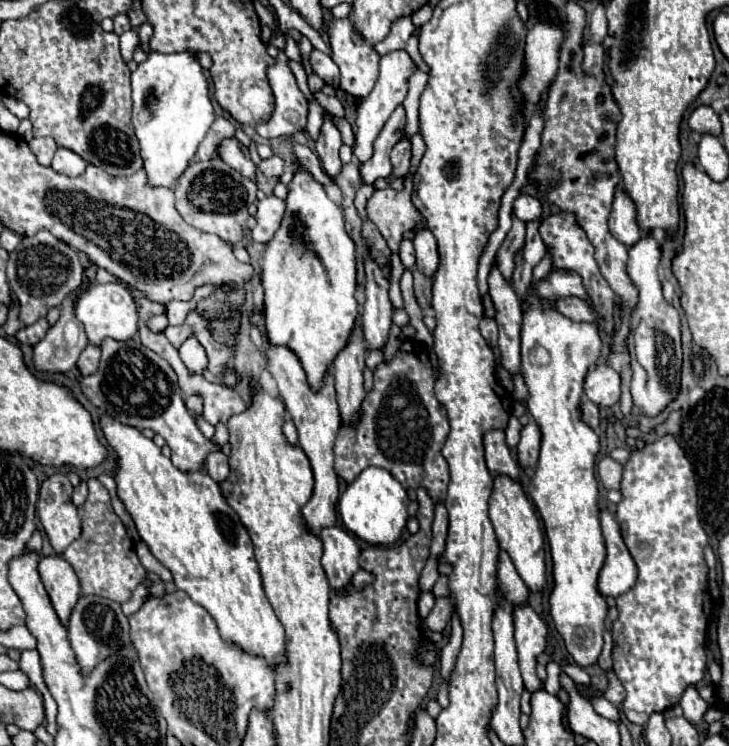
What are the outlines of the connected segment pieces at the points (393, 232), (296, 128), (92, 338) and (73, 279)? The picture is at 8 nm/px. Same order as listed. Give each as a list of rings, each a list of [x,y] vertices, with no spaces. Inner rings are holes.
[[[410,174],[406,180],[404,180],[404,188],[402,190],[394,190],[394,188],[386,188],[386,190],[376,190],[374,196],[368,200],[366,204],[366,212],[368,212],[368,218],[376,224],[376,228],[380,230],[380,234],[384,236],[392,256],[390,256],[390,262],[392,262],[392,284],[390,284],[390,300],[392,300],[392,306],[394,308],[402,308],[402,294],[400,294],[400,278],[404,274],[404,266],[398,258],[398,250],[400,250],[400,242],[402,242],[402,234],[408,232],[408,230],[414,230],[416,226],[424,224],[424,216],[418,212],[418,208],[412,204],[410,200],[410,194],[412,194],[412,188],[414,188],[414,174]]]
[[[284,52],[278,54],[276,62],[268,68],[268,82],[274,94],[274,112],[268,122],[256,124],[256,132],[270,140],[280,136],[294,136],[306,128],[308,100],[296,86],[296,78],[288,66]]]
[[[92,284],[76,304],[76,318],[84,324],[88,342],[100,344],[104,338],[128,340],[138,330],[138,312],[132,294],[122,284]]]
[[[42,230],[32,238],[22,238],[18,248],[8,258],[8,284],[20,300],[20,322],[30,326],[38,318],[44,318],[48,308],[60,306],[62,300],[80,286],[82,266],[76,252],[50,232]]]

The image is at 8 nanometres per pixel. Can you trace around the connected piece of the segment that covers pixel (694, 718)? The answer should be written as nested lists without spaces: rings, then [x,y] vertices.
[[[690,686],[690,688],[686,688],[686,692],[684,692],[682,700],[680,700],[680,708],[684,712],[684,718],[690,724],[696,726],[696,724],[702,722],[702,718],[706,714],[706,710],[710,708],[710,704],[700,698],[700,694],[698,694],[698,690],[694,686]]]

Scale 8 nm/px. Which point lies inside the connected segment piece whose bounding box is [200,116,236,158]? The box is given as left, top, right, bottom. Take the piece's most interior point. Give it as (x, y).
(222, 128)

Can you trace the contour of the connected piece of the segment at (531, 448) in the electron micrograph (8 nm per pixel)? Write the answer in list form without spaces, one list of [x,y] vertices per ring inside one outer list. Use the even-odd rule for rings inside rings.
[[[530,420],[522,428],[522,438],[518,444],[518,464],[520,468],[532,468],[538,462],[538,452],[540,452],[540,432],[538,424]]]

